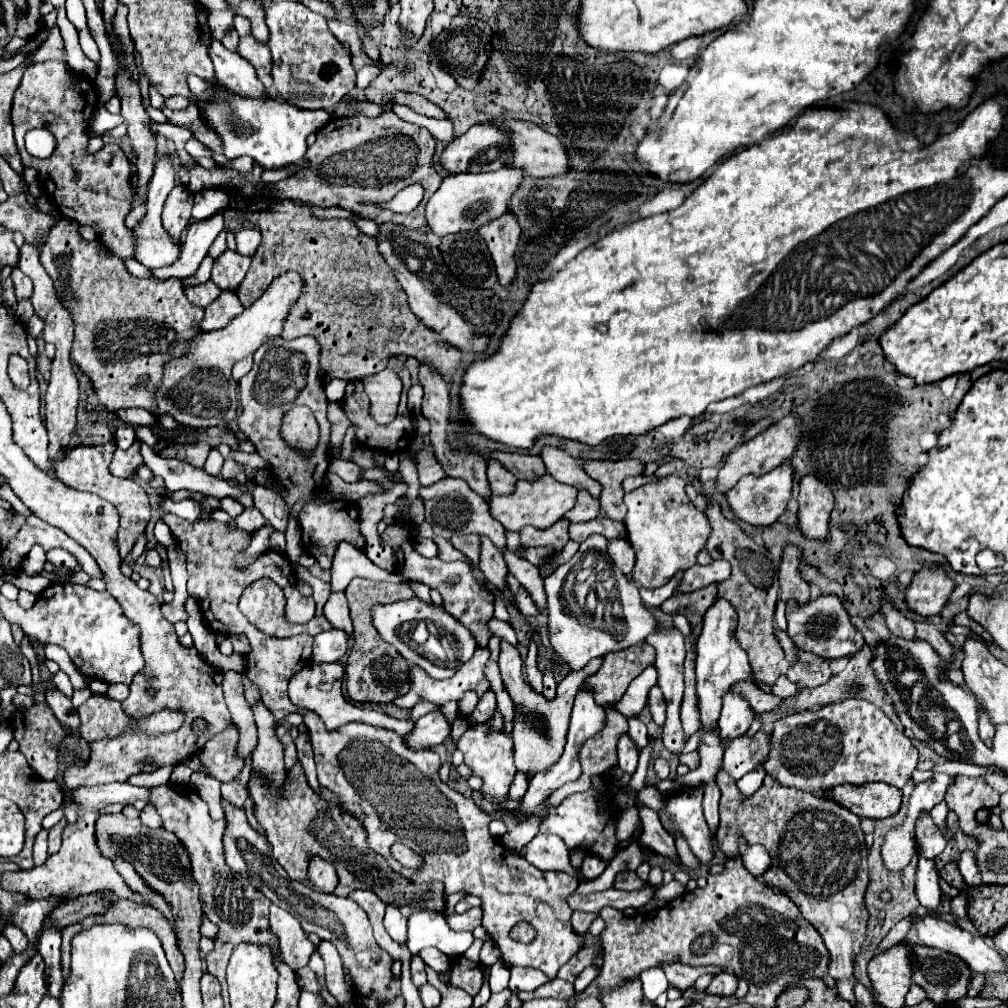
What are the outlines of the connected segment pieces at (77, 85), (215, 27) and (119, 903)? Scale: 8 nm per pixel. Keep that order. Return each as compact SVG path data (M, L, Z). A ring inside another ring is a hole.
M50 60L44 64L34 64L24 72L24 78L14 94L14 102L12 102L12 124L14 124L14 138L16 138L16 146L18 152L22 156L22 164L36 168L38 170L38 180L44 182L46 192L52 196L54 206L58 208L58 212L64 218L76 220L82 226L92 226L96 228L98 238L120 258L134 258L134 230L126 226L126 216L130 214L132 206L134 206L134 194L132 194L132 162L130 158L122 152L122 148L118 146L104 146L100 152L90 154L87 152L89 141L88 128L91 117L94 114L94 108L98 104L96 98L96 90L94 84L78 74L74 74L72 70L68 70L62 62ZM32 128L46 128L48 132L52 132L52 136L56 138L56 148L52 152L50 158L40 160L34 158L26 152L24 146L24 134Z
M230 10L209 11L208 25L210 26L212 36L216 40L222 40L233 27L234 13Z
M102 890L102 894L104 894L104 898L110 898L110 908L106 910L106 914L88 916L88 918L84 918L82 922L70 924L70 926L66 926L66 928L62 930L62 932L64 932L64 934L62 934L62 974L64 974L64 976L70 976L70 938L74 938L78 932L82 932L82 928L90 928L90 924L100 924L100 922L104 922L104 924L126 924L126 926L134 926L134 928L136 928L136 926L144 926L144 928L150 928L150 930L160 938L162 948L164 948L164 952L166 952L166 958L168 958L168 962L170 962L170 966L172 966L172 970L174 970L176 984L178 984L178 988L180 988L180 984L182 984L182 972L184 972L184 956L182 956L182 952L180 952L178 944L176 944L176 936L174 936L174 932L170 930L166 918L164 918L158 910L154 910L154 908L150 908L150 906L142 906L142 904L130 902L130 900L126 900L126 898L118 898L118 894L112 892L112 890Z

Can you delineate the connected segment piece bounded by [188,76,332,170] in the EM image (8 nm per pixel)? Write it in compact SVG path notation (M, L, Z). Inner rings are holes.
M188 76L188 86L194 94L198 94L198 108L202 110L206 124L214 128L222 140L224 140L224 154L248 154L254 158L256 164L260 164L264 170L286 170L294 168L296 162L304 160L306 156L306 138L322 126L328 124L332 118L326 110L314 110L306 112L300 108L294 108L292 104L280 102L278 98L270 100L250 100L250 98L238 98L228 94L218 86L218 82L206 82L198 76Z

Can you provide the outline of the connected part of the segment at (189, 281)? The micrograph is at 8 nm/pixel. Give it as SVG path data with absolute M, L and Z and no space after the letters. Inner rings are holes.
M206 256L194 276L189 276L188 278L182 279L182 283L184 283L183 285L195 286L207 282L211 276L212 262L214 262L214 260L212 260L210 256Z

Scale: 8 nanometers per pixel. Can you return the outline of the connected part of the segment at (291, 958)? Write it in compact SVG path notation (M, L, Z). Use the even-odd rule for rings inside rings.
M270 906L270 926L280 942L282 960L292 968L298 970L308 964L310 956L314 954L316 946L306 938L300 922L286 910L278 906Z

